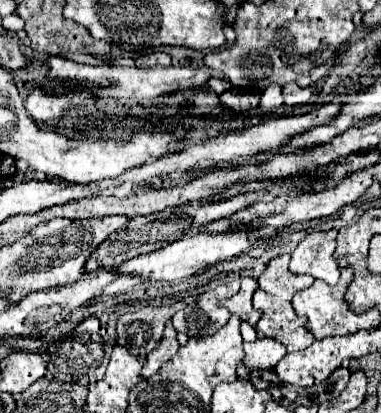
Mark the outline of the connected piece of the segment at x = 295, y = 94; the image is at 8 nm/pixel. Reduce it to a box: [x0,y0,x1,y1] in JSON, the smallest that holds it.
[283,83,315,107]

